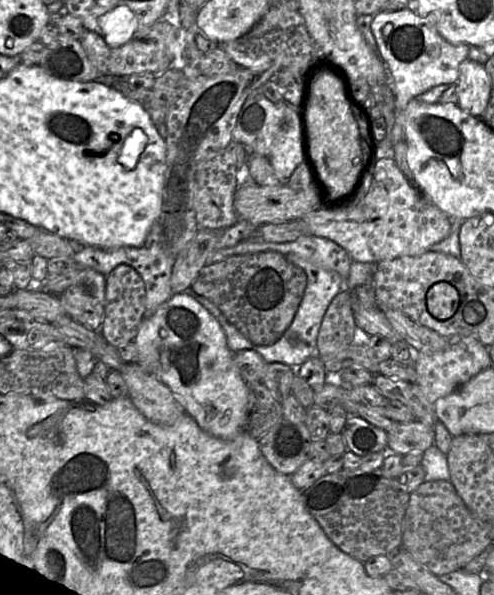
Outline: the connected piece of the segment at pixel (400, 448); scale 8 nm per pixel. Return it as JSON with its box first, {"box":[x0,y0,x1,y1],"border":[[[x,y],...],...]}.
{"box":[387,420,434,456],"border":[[[418,420],[409,423],[394,423],[394,426],[387,432],[387,446],[401,456],[410,452],[425,452],[434,444],[434,435],[434,426],[424,425]]]}

